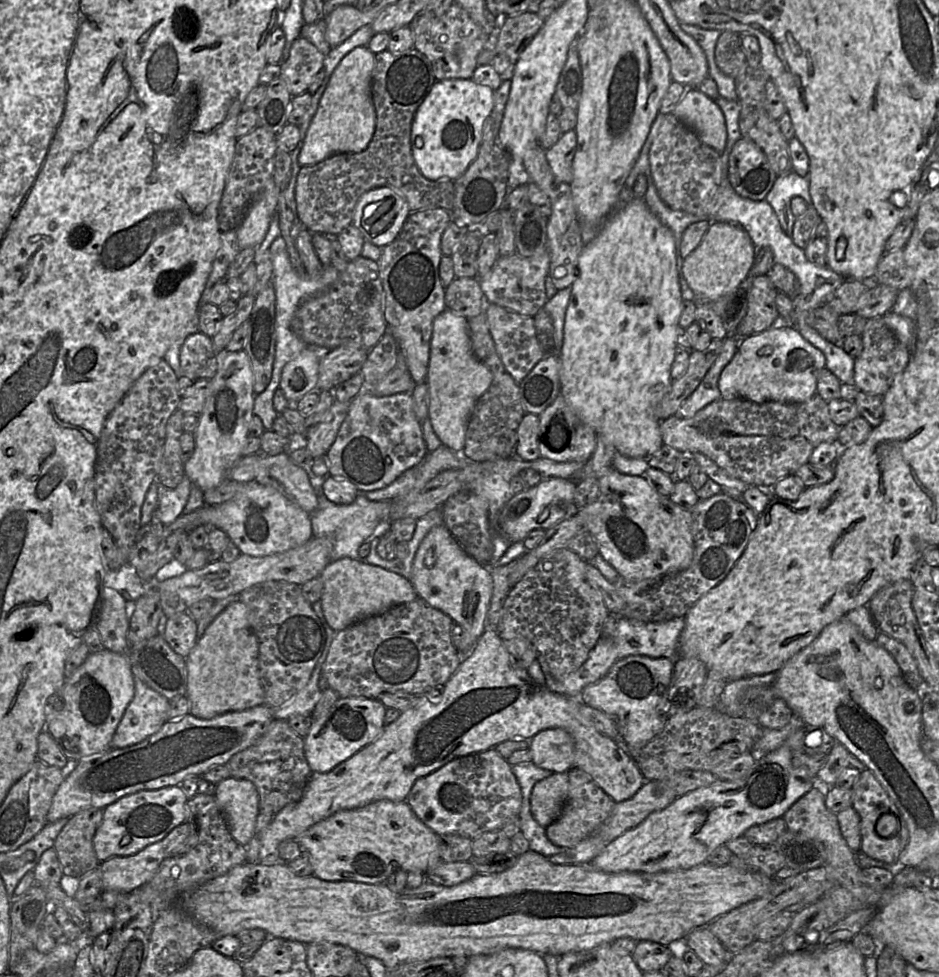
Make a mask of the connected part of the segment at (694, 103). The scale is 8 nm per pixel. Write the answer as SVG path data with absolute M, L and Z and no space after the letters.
M688 88L672 114L691 127L700 140L722 153L727 142L727 128L721 108L697 88Z

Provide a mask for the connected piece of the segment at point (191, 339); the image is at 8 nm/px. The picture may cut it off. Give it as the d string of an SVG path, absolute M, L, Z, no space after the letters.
M200 331L189 335L180 350L179 361L182 375L192 381L199 379L198 371L215 355L209 336Z

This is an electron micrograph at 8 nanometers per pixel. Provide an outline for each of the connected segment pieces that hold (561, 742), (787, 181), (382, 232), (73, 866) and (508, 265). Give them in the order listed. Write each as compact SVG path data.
M562 728L539 731L529 740L531 762L553 773L573 768L575 744L573 737Z
M791 171L777 176L772 189L766 196L784 232L791 237L796 217L791 209L794 197L802 197L808 205L812 204L809 192L809 179Z
M381 186L368 190L359 198L353 224L366 241L383 248L396 239L410 213L400 192Z
M90 807L68 819L58 834L53 848L64 877L79 880L101 863L96 856L93 837L103 819L103 810Z
M548 250L528 258L521 257L516 253L499 256L491 271L479 280L484 301L502 306L520 315L534 317L548 300L545 279L549 274L549 268L550 254Z

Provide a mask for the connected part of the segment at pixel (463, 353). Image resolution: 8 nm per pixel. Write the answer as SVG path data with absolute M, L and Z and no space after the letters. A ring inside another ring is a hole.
M445 309L433 321L426 383L429 392L428 418L445 446L461 451L470 415L477 400L492 382L492 372L473 353L468 319Z

